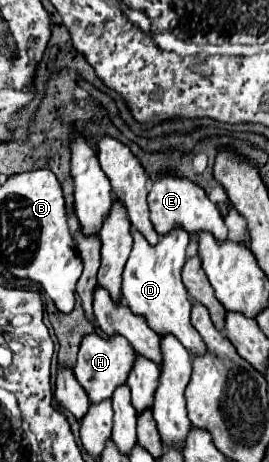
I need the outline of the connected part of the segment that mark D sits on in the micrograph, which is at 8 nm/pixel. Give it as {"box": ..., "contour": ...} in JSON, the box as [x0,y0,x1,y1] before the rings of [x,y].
{"box":[122,226,204,354],"contour":[[[176,226],[174,234],[160,236],[158,244],[154,246],[146,242],[146,238],[136,230],[132,230],[132,238],[132,254],[122,272],[124,302],[130,306],[130,310],[134,310],[134,314],[142,314],[156,334],[174,334],[192,354],[202,354],[204,342],[190,322],[188,290],[180,280],[180,270],[186,262],[186,246],[190,236],[182,232],[180,226]]]}

